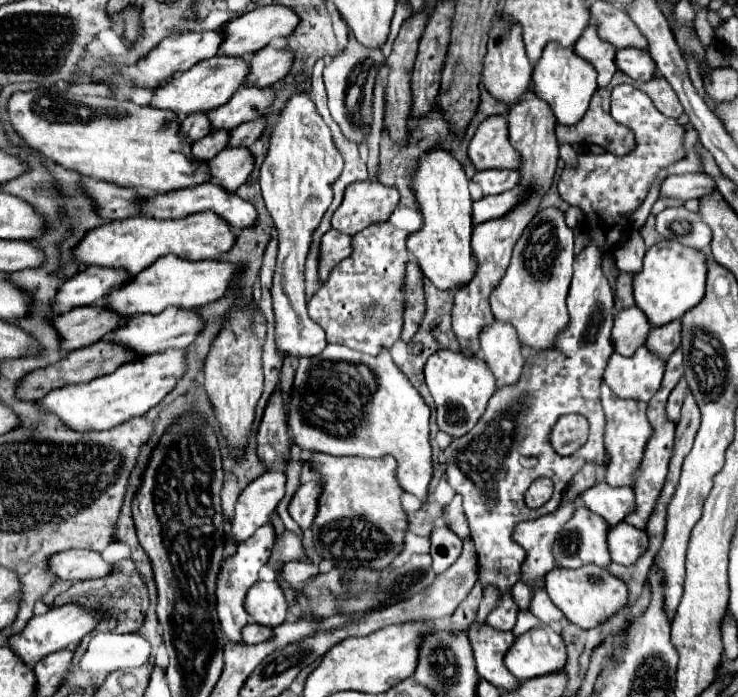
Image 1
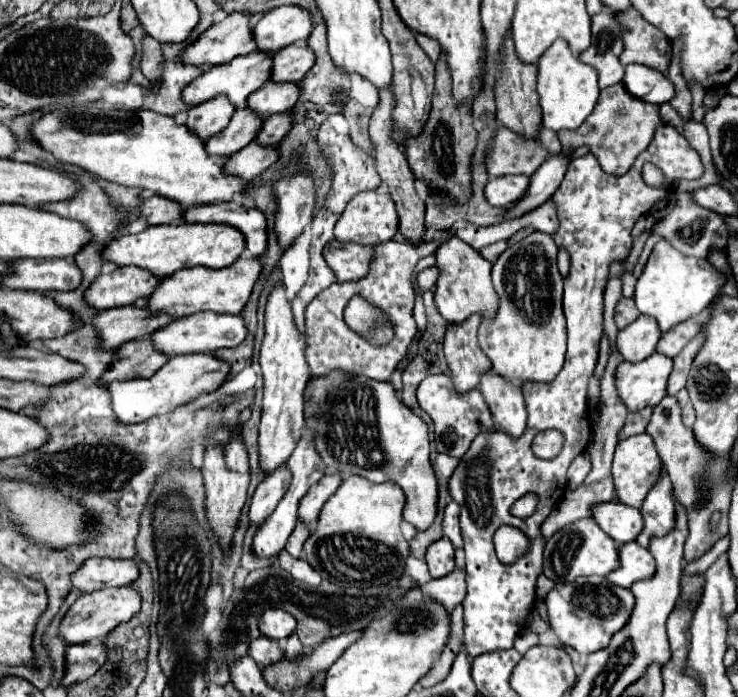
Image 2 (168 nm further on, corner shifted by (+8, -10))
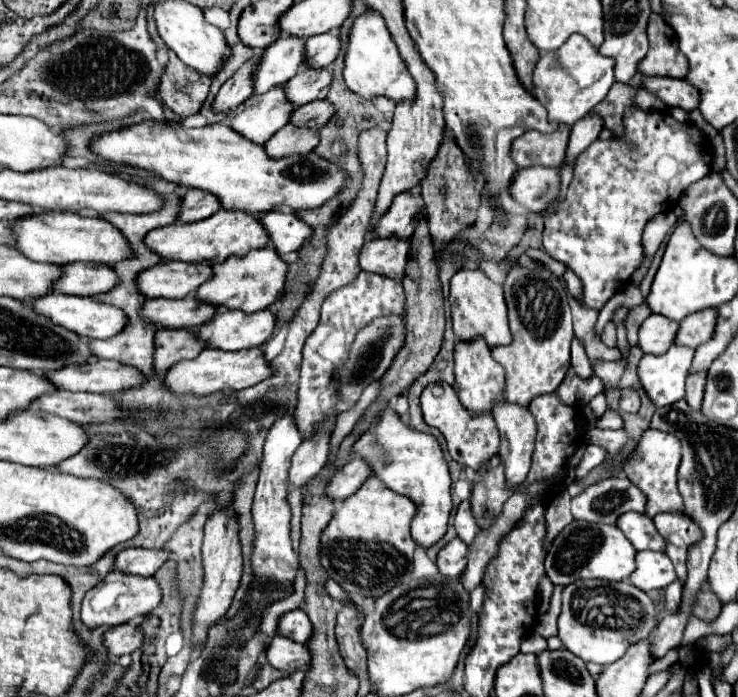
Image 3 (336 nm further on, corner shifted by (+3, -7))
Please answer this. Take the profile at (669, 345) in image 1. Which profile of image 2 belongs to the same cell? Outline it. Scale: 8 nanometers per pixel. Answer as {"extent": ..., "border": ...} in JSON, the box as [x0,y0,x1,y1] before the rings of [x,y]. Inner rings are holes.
{"extent":[657,319,701,357],"border":[[[687,319],[685,323],[673,327],[673,331],[661,335],[657,351],[667,357],[675,357],[697,333],[701,333],[701,323],[697,319]]]}

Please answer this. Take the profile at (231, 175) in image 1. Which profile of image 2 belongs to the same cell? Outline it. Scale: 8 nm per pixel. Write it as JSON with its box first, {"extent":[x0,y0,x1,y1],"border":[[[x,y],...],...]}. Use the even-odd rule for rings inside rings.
{"extent":[225,141,279,181],"border":[[[253,141],[245,149],[233,153],[227,159],[225,171],[229,175],[237,175],[237,177],[243,177],[245,181],[251,181],[253,177],[261,175],[267,167],[271,167],[277,159],[279,159],[277,149],[267,149],[267,147],[261,147],[257,141]]]}

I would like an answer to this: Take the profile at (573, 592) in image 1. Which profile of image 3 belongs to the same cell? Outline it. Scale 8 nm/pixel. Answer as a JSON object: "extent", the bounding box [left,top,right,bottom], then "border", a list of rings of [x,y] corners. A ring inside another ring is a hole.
{"extent":[558,580,658,664],"border":[[[576,580],[562,590],[562,612],[558,616],[558,636],[572,654],[584,662],[610,664],[624,656],[630,644],[648,638],[658,624],[658,610],[650,596],[628,580]]]}

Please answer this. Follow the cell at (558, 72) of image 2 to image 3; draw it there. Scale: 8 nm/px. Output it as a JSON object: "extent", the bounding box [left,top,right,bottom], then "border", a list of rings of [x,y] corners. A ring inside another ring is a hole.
{"extent":[534,34,614,126],"border":[[[572,34],[556,52],[542,54],[534,70],[534,96],[548,110],[548,120],[574,126],[592,108],[602,102],[614,84],[614,60],[598,54],[598,50],[582,36]]]}

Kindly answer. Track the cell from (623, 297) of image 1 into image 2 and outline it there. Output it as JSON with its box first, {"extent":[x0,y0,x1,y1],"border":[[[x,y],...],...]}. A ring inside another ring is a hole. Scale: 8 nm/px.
{"extent":[615,299,641,329],"border":[[[621,299],[615,307],[615,323],[619,329],[625,329],[629,323],[633,323],[641,313],[637,311],[635,307],[635,301],[633,299]]]}

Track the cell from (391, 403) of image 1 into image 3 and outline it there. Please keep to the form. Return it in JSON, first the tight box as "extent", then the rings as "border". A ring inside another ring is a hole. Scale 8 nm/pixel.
{"extent":[352,406,452,548],"border":[[[388,406],[378,414],[376,424],[362,432],[352,444],[352,456],[360,456],[362,460],[366,460],[372,470],[372,476],[378,476],[388,488],[406,494],[418,506],[410,530],[416,544],[428,548],[446,534],[448,516],[452,510],[450,474],[440,444],[432,434],[410,428],[400,418],[400,414]]]}

